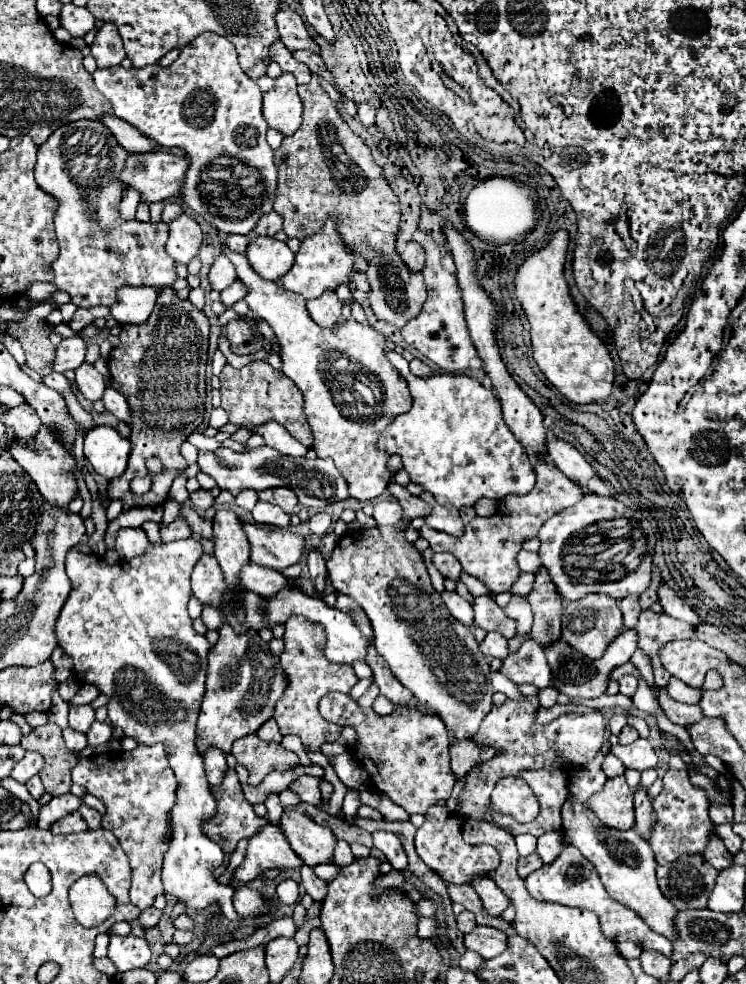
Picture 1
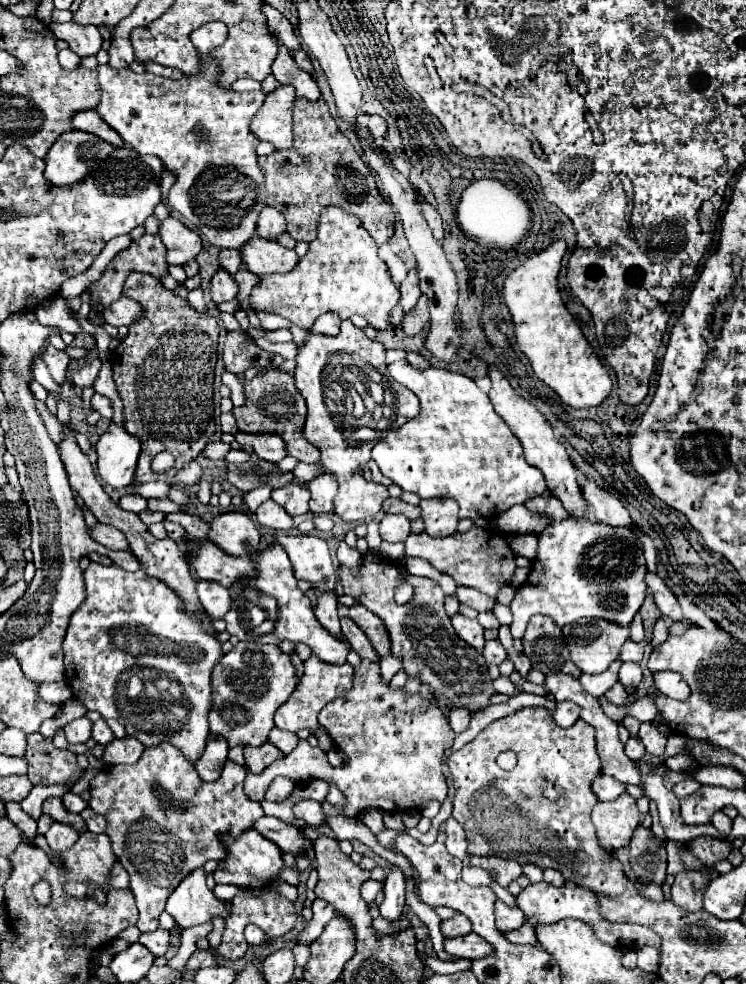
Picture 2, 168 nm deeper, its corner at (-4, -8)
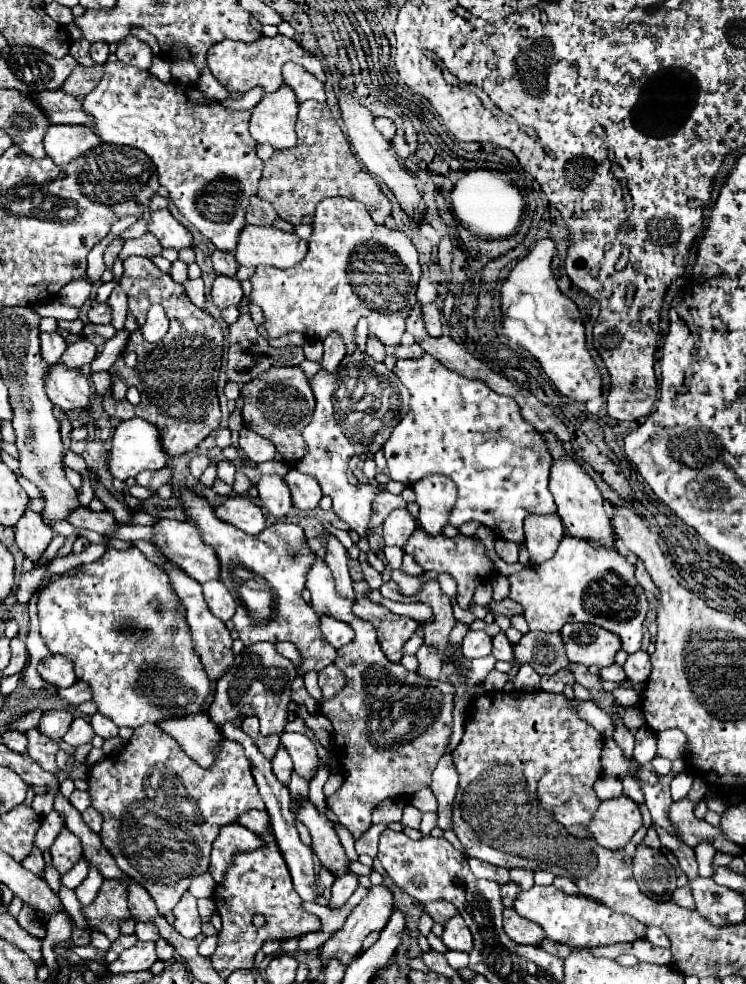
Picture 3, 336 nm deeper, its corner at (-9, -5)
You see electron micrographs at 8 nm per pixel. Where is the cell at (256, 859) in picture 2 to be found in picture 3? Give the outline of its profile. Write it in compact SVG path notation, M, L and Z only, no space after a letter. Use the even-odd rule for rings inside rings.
M236 823L224 825L212 845L212 861L210 861L208 871L214 877L214 881L216 883L222 881L226 867L228 867L230 859L234 857L234 853L250 851L250 849L258 849L258 847L262 847L262 841L256 833L250 833L250 829L240 827Z

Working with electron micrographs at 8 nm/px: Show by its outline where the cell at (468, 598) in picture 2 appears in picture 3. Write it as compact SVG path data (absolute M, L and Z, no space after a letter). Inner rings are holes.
M504 599L504 601L492 601L490 607L496 611L496 613L502 613L506 617L514 617L514 615L522 615L522 605L518 605L516 601L510 601L510 599Z

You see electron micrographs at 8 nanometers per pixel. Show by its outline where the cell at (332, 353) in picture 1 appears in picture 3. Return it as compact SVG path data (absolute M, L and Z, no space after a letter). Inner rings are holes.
M360 351L346 355L344 359L362 359L362 369L340 367L334 377L326 377L326 373L320 371L310 381L316 397L316 409L312 421L302 431L308 453L294 467L298 467L302 473L314 475L322 487L322 493L332 499L334 513L346 521L350 529L358 531L358 535L364 535L372 515L372 501L380 493L380 487L348 483L346 469L354 455L372 457L384 447L394 425L398 425L398 421L406 415L410 393L406 393L406 387L392 371L386 369L384 363L376 363L372 357L366 357Z

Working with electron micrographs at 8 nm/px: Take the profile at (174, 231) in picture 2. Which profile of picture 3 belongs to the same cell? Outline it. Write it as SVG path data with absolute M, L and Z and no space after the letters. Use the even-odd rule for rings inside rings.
M160 209L160 211L150 211L146 217L148 223L148 231L152 235L158 237L162 247L170 247L170 249L184 249L192 245L192 233L180 225L168 209Z

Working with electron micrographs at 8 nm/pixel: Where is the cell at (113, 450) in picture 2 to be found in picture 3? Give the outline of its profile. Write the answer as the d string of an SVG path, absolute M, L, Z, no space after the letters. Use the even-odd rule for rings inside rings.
M140 417L122 421L112 435L112 449L110 449L110 473L112 477L126 481L128 477L136 477L140 471L146 469L162 469L170 461L170 455L164 451L160 443L160 431L154 423L148 423Z

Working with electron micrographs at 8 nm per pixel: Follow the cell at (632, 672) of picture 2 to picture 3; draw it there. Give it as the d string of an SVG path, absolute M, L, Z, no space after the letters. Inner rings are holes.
M644 649L628 655L624 671L626 671L626 675L628 675L630 681L634 681L634 683L646 683L648 677L650 677L650 673L652 673L650 655Z

